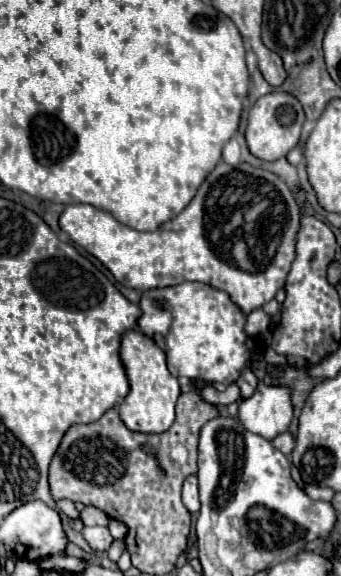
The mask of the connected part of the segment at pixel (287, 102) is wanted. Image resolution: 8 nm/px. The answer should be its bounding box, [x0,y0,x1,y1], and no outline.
[246,92,306,160]

